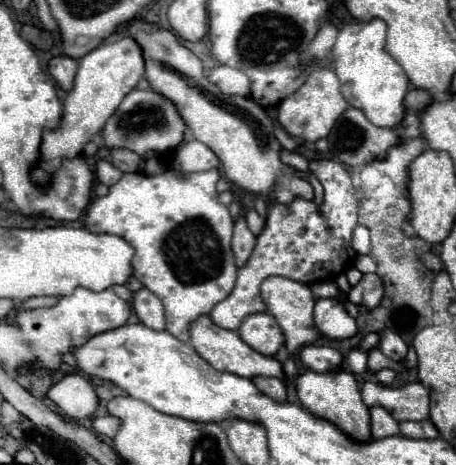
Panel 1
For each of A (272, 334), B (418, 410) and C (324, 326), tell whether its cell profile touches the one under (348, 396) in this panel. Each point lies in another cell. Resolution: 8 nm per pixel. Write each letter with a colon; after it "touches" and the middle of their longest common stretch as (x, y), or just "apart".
A: apart
B: touches (362, 398)
C: apart

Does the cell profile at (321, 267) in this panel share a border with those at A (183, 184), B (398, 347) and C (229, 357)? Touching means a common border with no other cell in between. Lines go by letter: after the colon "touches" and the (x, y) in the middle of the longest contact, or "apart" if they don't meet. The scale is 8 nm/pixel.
A: touches (229, 294)
B: apart
C: touches (220, 325)

